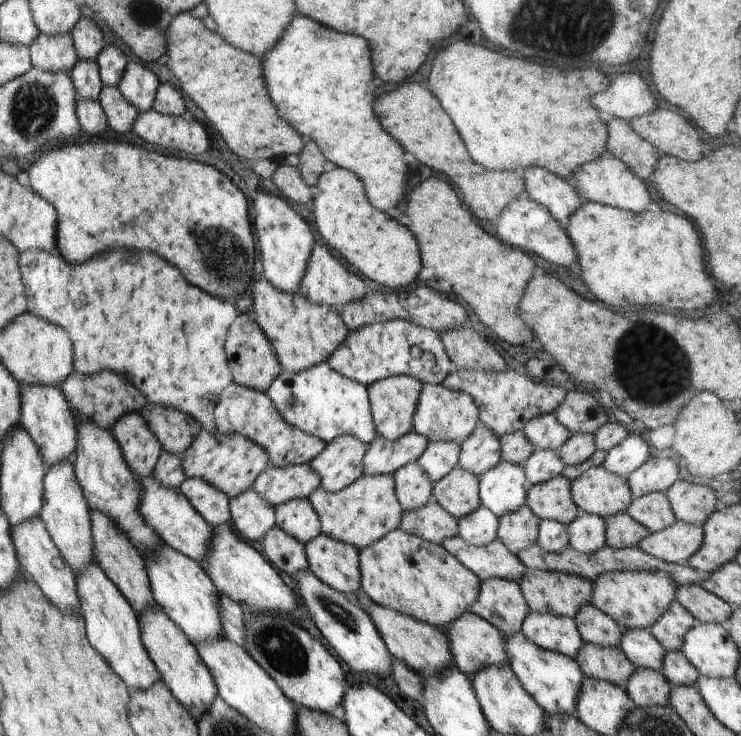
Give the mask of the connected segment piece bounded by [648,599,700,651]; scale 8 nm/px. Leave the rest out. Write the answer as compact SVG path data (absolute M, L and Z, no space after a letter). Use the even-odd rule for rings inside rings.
M676 599L649 626L649 631L666 651L681 650L684 635L698 622Z

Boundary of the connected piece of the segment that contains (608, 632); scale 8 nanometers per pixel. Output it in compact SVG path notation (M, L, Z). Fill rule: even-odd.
M591 603L583 604L573 618L584 643L618 647L622 630L616 621Z

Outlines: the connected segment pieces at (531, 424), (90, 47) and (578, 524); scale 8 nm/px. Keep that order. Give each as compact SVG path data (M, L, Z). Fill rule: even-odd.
M554 412L539 414L531 418L523 428L525 437L536 449L558 450L571 432L562 426Z
M82 17L76 28L69 32L76 44L80 59L95 60L98 53L104 48L104 37L100 28L90 18Z
M581 512L568 526L569 545L581 553L600 550L606 542L605 519Z

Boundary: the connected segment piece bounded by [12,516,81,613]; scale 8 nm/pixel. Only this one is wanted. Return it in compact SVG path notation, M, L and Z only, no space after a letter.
M38 516L21 522L12 527L14 546L17 558L20 560L20 570L26 577L41 587L42 592L54 606L65 613L78 613L81 606L80 595L77 591L77 577L72 567L64 559L52 536L45 526L45 522Z

